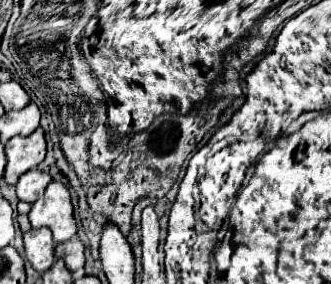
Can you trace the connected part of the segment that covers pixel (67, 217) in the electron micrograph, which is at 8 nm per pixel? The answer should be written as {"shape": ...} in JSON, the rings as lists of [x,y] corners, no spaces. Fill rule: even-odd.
{"shape":[[[61,181],[47,185],[45,195],[33,203],[29,221],[33,227],[49,227],[55,243],[63,243],[77,233],[71,195]]]}

